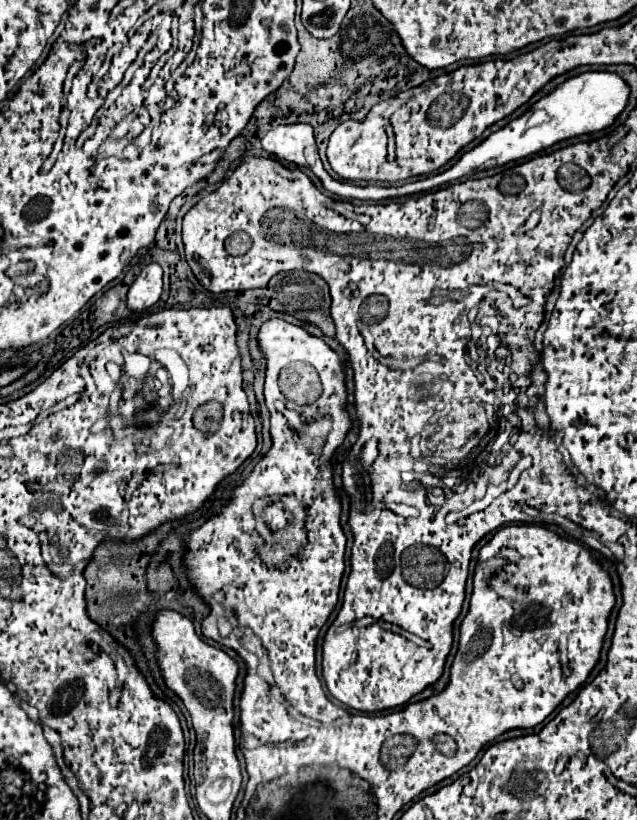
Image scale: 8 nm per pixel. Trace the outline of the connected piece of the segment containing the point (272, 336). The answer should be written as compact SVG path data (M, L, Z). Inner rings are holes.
M270 318L266 320L260 330L258 330L258 348L260 348L260 354L264 356L266 360L266 384L264 388L268 390L278 390L276 386L276 378L280 374L280 368L284 364L290 364L292 360L302 360L302 362L308 362L312 364L318 374L320 380L322 380L322 394L312 405L298 406L286 398L283 398L285 405L289 409L296 410L304 420L310 420L311 411L322 410L324 414L330 414L332 416L332 430L328 432L326 436L326 444L322 448L322 454L328 454L328 458L334 454L334 450L342 444L346 432L350 430L350 418L348 414L344 412L344 404L346 404L346 388L344 388L344 370L342 370L342 362L338 358L338 354L322 340L322 338L316 338L312 334L308 334L302 326L296 326L296 324L290 324L286 320L280 320L280 318Z

